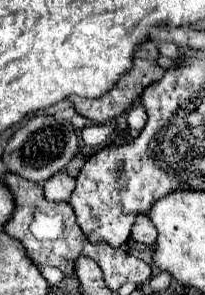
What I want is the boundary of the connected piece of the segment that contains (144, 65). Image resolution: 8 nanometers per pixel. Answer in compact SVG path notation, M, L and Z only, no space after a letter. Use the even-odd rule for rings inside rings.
M154 41L142 43L142 45L136 49L136 53L134 53L134 65L132 65L132 69L126 71L126 73L118 79L118 83L116 83L106 95L102 95L102 97L98 97L98 99L70 97L74 109L76 109L80 115L84 115L86 119L94 121L94 123L106 123L106 121L118 117L120 113L124 113L124 111L140 97L140 93L142 93L150 83L156 83L156 81L166 73L166 69L158 67L158 63L156 63L158 55L160 55L160 53L158 53L158 47L156 47Z

